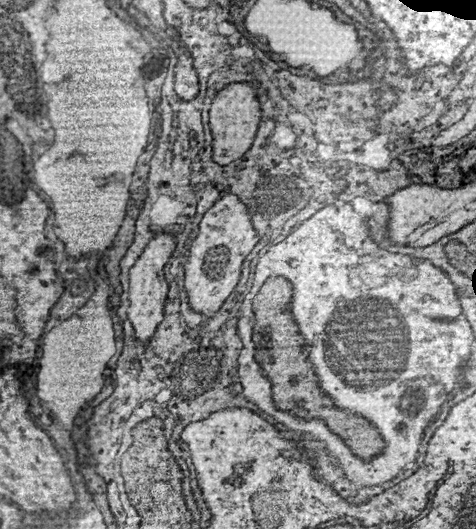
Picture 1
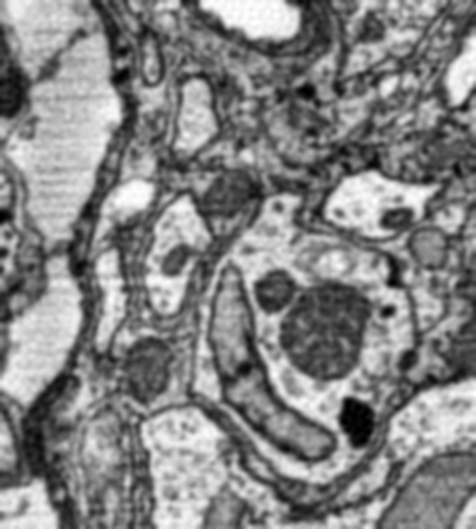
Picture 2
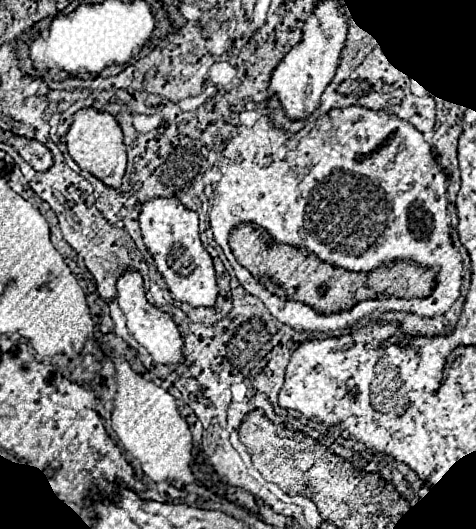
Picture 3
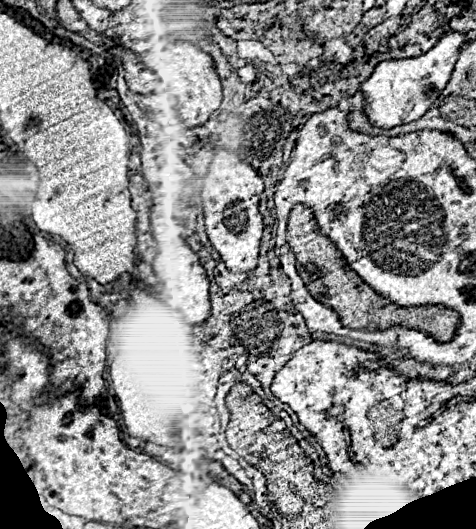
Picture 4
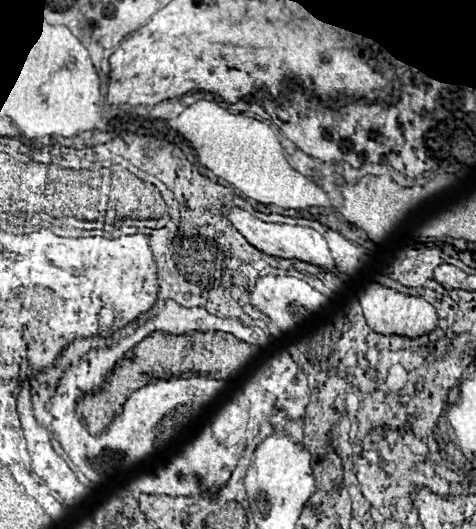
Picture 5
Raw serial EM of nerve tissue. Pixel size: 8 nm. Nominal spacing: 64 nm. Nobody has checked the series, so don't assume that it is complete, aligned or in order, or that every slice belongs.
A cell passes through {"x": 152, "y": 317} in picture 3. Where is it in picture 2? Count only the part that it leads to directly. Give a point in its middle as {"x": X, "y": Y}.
{"x": 108, "y": 268}

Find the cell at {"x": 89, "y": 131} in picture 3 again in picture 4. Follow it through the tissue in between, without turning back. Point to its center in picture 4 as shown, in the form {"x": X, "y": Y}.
{"x": 191, "y": 71}

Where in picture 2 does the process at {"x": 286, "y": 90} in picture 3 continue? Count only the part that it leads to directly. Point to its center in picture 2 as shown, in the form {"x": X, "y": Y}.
{"x": 370, "y": 205}

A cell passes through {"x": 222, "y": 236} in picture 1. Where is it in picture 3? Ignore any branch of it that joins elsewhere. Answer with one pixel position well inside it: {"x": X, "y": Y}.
{"x": 170, "y": 230}

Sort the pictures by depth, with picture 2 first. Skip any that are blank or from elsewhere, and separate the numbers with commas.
2, 5, 4, 1, 3

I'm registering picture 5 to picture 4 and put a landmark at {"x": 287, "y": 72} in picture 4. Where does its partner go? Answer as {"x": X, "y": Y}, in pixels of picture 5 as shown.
{"x": 358, "y": 402}

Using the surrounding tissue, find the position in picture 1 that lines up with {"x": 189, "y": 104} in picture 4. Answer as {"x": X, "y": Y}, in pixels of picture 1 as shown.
{"x": 218, "y": 145}

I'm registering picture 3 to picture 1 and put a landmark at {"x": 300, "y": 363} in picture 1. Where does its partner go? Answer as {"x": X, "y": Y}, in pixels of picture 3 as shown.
{"x": 313, "y": 276}

